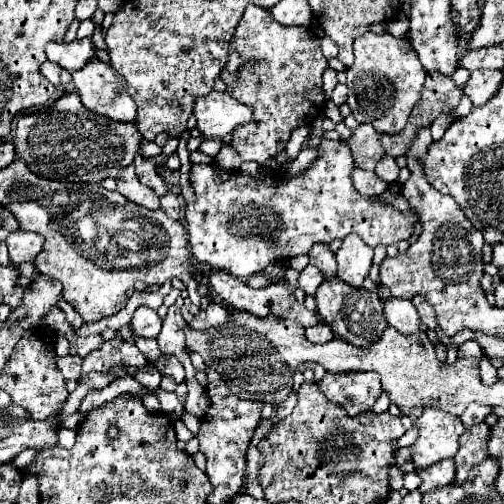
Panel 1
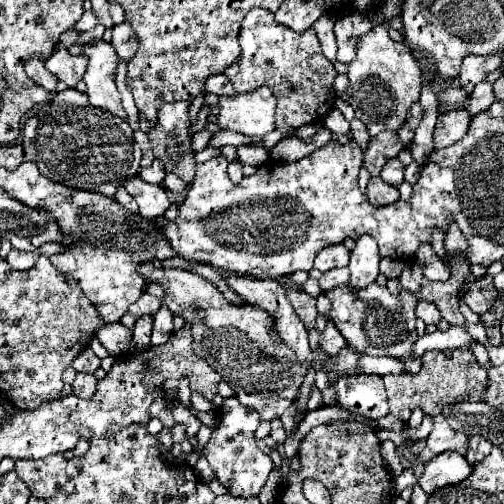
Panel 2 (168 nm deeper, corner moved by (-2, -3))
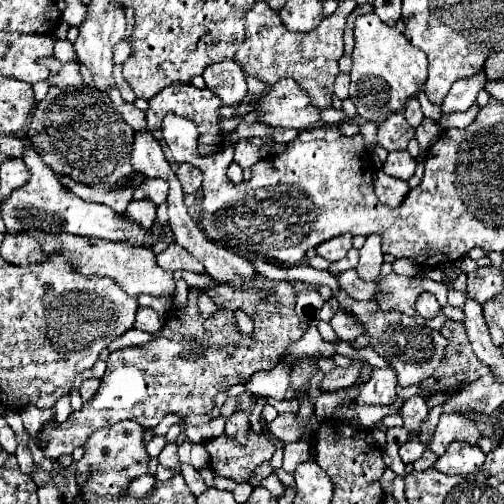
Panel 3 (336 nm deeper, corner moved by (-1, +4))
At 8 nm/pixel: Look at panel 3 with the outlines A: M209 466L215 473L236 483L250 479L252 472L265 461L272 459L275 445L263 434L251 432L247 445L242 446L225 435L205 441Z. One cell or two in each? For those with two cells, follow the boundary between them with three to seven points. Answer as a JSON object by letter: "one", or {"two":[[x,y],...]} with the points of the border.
{"A":"one"}

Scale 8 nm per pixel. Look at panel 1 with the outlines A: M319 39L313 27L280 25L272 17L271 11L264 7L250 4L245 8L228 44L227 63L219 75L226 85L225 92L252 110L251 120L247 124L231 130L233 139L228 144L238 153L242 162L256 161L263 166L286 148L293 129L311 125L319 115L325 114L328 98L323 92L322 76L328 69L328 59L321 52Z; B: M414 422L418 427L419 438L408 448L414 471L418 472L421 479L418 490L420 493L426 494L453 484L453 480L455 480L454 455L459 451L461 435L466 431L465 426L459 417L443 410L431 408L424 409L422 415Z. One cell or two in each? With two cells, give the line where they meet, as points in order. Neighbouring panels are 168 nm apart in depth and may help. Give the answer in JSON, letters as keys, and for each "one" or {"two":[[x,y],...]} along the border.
{"A":"one","B":{"two":[[453,458],[443,458],[418,472]]}}

